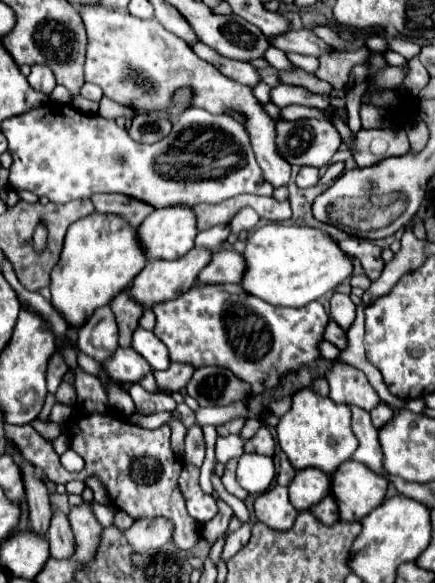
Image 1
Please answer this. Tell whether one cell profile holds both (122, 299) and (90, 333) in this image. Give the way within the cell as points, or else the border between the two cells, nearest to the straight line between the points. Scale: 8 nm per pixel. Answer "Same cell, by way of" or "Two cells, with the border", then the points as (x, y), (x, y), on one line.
Two cells, with the border (109, 305), (116, 318), (116, 323), (119, 331), (120, 347)

